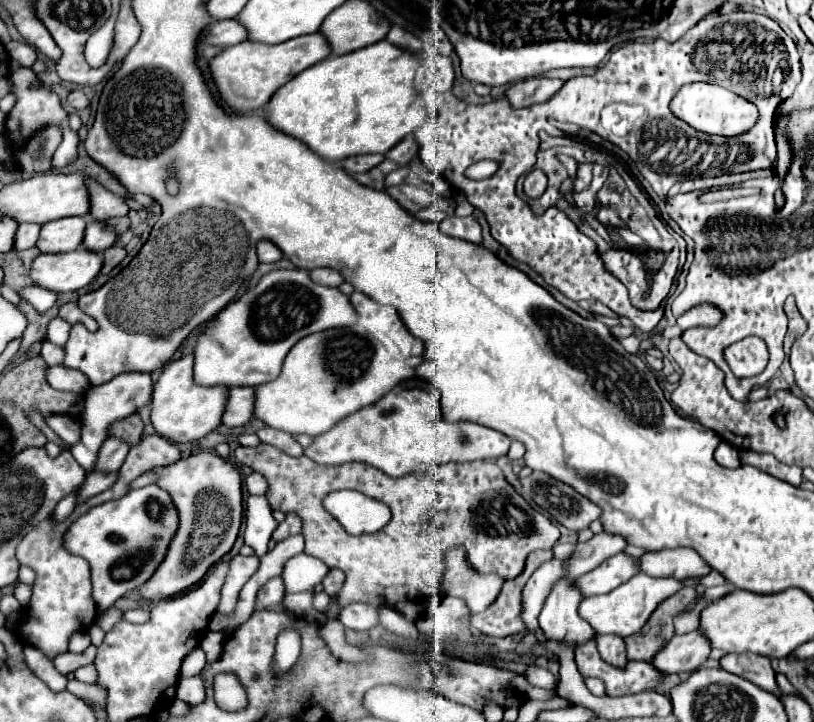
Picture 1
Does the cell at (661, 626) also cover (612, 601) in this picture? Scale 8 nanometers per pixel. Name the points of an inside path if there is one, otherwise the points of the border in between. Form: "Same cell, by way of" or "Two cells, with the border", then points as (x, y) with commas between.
Two cells, with the border (623, 638), (640, 632), (649, 616), (653, 613), (653, 610), (656, 610), (656, 607), (662, 601), (669, 599), (686, 585)

